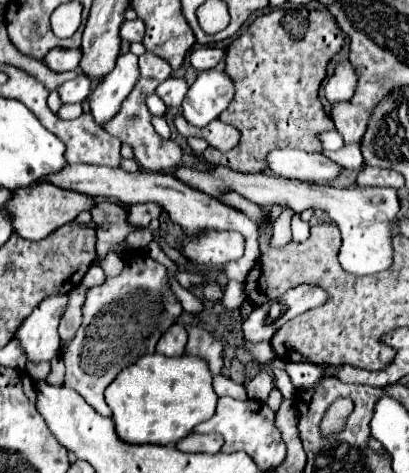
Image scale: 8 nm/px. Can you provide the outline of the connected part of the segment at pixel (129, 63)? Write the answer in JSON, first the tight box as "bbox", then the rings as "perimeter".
{"bbox":[90,53,138,127],"perimeter":[[[132,53],[120,55],[116,67],[100,79],[90,93],[90,113],[94,121],[104,127],[122,107],[122,101],[130,95],[138,81],[138,57]]]}

